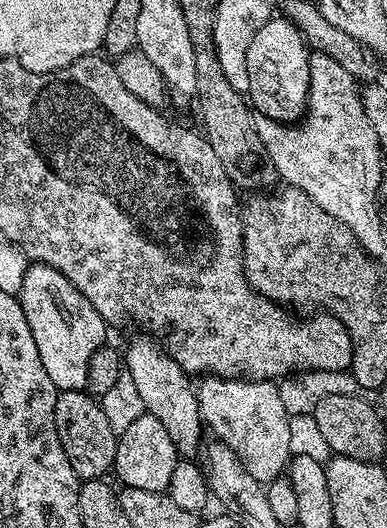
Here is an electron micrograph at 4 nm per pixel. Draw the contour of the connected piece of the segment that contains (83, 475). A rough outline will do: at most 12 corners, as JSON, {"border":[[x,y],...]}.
{"border":[[59,392],[54,421],[81,481],[115,468],[118,435],[97,396]]}

